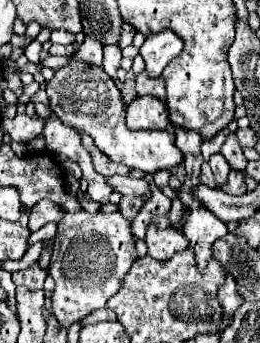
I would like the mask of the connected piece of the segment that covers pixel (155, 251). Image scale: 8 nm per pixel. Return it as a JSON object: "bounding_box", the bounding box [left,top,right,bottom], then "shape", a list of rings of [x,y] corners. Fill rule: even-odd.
{"bounding_box":[147,226,187,260],"shape":[[[147,226],[147,254],[155,260],[163,260],[163,258],[171,258],[177,250],[185,250],[187,248],[187,238],[183,236],[183,232],[173,230],[173,228],[157,228],[157,226]]]}

